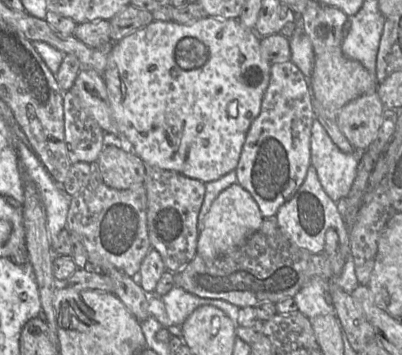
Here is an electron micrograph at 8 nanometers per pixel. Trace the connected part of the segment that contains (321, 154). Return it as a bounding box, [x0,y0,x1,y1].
[310,118,363,202]

